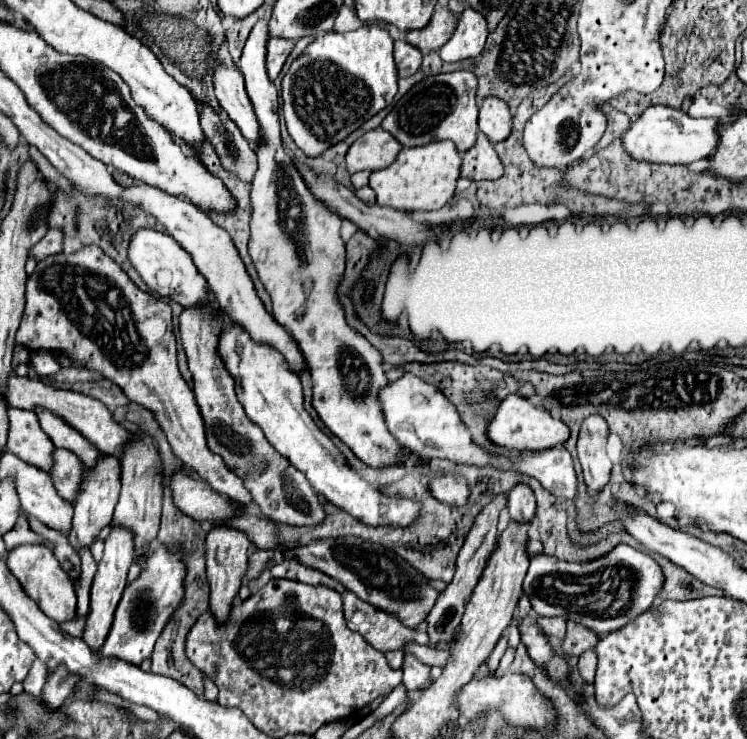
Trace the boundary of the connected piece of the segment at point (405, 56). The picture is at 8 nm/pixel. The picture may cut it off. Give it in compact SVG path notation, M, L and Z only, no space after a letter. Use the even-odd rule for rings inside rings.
M395 41L395 63L399 69L399 77L409 77L421 67L421 51L407 41Z

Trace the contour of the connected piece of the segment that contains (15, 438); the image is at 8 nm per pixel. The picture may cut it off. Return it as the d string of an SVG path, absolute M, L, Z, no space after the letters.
M9 409L9 439L7 449L17 455L21 461L31 463L33 467L45 469L47 473L53 469L53 443L41 431L39 419L35 411Z

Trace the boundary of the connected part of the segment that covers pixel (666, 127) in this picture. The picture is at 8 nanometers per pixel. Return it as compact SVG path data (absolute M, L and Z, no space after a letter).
M659 105L659 107L649 107L641 117L637 117L637 121L631 123L629 131L625 133L623 145L629 151L629 155L639 161L689 165L693 161L707 159L709 155L713 155L719 143L717 127L719 127L717 119L695 119L681 109Z

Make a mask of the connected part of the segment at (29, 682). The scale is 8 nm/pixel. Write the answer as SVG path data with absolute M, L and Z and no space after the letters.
M35 659L33 661L33 667L31 667L31 671L29 671L29 675L27 675L27 679L23 681L23 691L27 693L27 695L33 695L33 699L37 697L41 697L41 691L43 691L43 685L45 685L45 681L47 681L47 667L45 665L41 665L39 663L39 659Z

